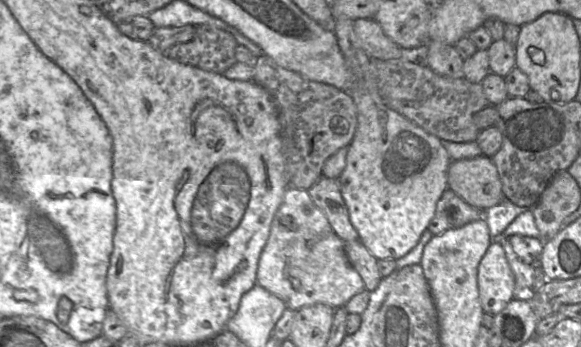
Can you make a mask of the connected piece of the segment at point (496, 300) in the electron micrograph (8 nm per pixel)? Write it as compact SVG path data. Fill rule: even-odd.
M492 242L478 266L478 291L482 309L497 315L514 298L515 277L501 243Z

